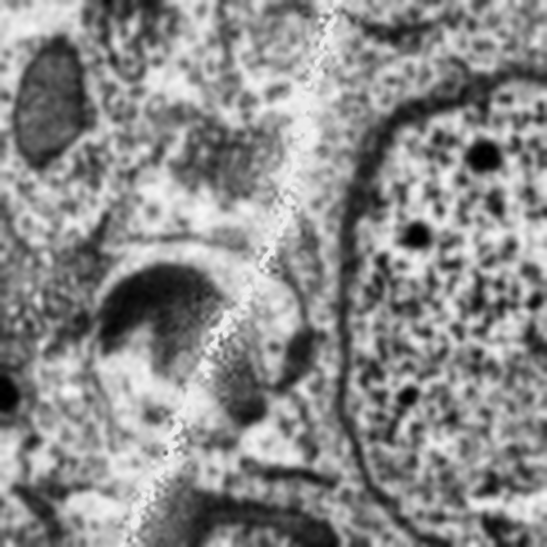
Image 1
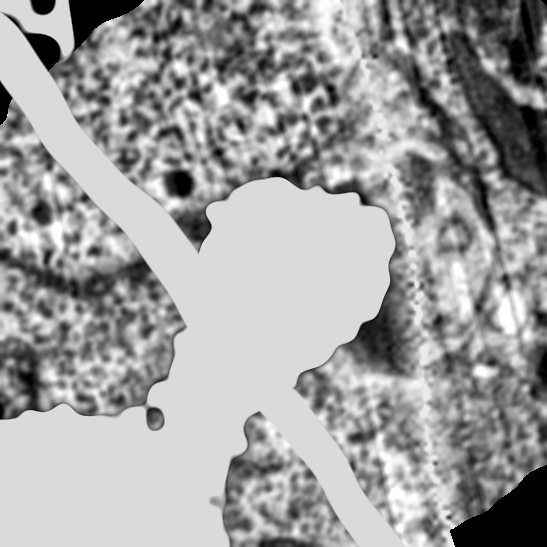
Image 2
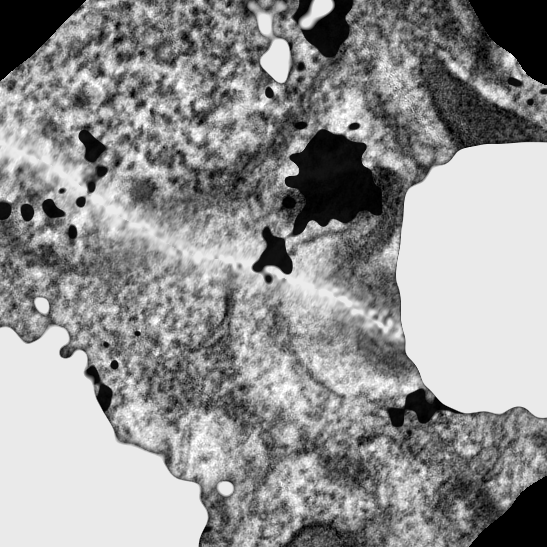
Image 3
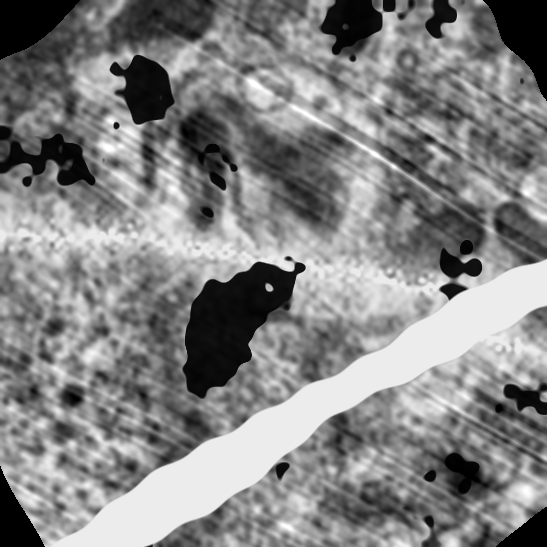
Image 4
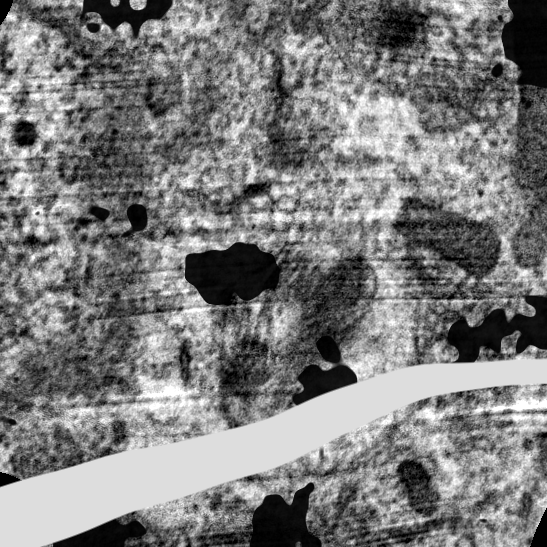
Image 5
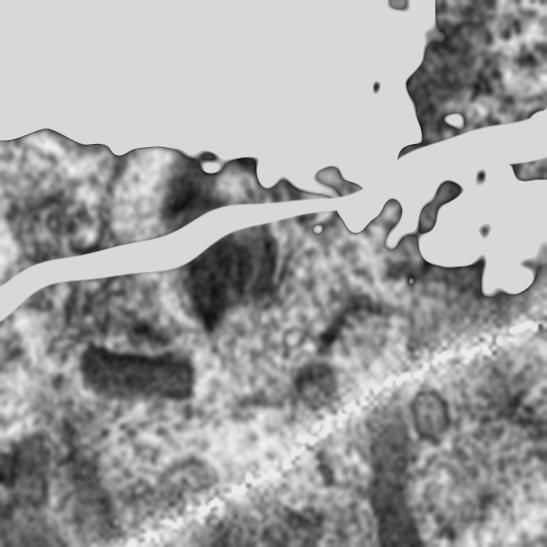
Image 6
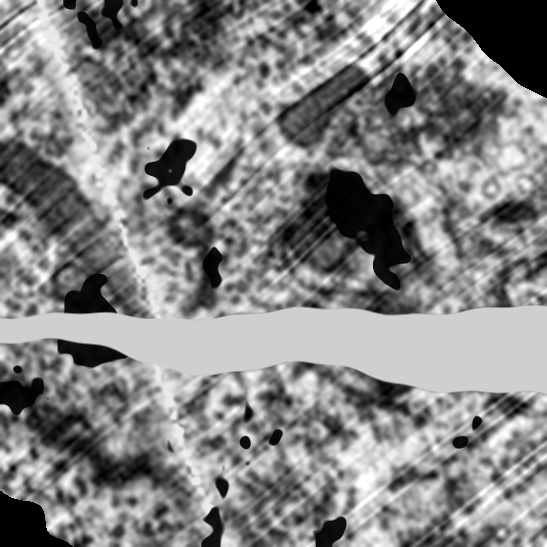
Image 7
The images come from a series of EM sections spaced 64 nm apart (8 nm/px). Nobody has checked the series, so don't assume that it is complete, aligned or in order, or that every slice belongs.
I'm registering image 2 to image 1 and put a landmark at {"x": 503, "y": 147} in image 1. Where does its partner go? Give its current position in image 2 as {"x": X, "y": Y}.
{"x": 26, "y": 206}

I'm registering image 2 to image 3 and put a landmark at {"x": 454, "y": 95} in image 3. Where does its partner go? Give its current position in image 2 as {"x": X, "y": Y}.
{"x": 488, "y": 93}

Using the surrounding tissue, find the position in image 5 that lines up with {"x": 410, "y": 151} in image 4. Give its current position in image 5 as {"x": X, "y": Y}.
{"x": 444, "y": 325}

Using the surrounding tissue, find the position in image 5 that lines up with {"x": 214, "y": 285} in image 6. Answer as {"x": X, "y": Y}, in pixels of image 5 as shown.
{"x": 339, "y": 284}

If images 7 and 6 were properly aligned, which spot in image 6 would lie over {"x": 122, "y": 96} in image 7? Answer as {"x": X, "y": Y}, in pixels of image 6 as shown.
{"x": 268, "y": 522}

